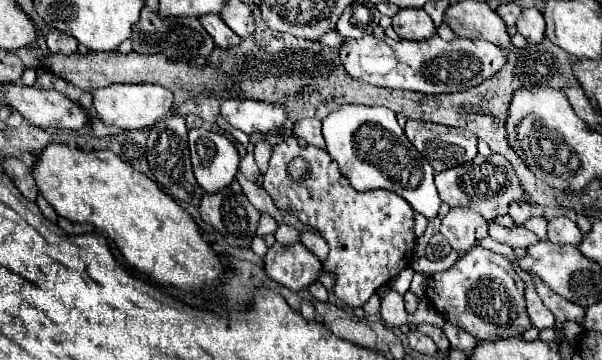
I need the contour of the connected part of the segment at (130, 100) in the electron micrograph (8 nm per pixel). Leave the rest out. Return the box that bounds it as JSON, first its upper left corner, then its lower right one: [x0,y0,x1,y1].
[91,84,173,130]

